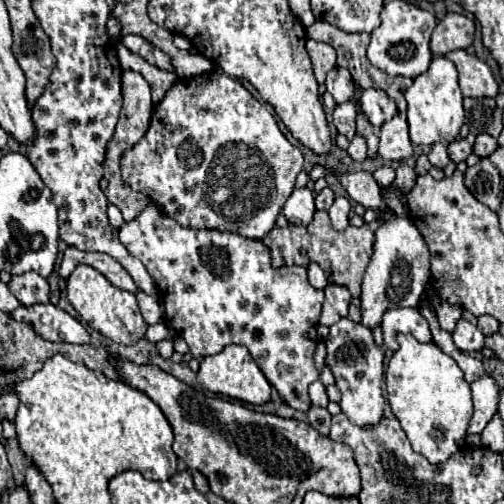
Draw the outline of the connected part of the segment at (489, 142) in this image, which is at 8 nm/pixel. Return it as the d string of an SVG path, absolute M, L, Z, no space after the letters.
M480 133L480 135L476 137L476 143L474 143L472 151L474 151L474 155L478 155L478 157L488 157L488 155L494 153L496 147L498 147L498 141L496 141L492 135Z

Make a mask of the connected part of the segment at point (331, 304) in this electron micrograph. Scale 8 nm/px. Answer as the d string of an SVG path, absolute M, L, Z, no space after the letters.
M330 283L326 289L326 299L324 299L324 309L322 309L322 319L320 323L330 327L332 323L336 323L338 319L346 317L348 315L348 305L350 305L350 291L342 285L336 285L336 283Z

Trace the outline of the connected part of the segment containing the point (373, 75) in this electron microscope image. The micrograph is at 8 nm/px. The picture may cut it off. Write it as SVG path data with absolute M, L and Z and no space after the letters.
M314 21L314 25L310 25L308 29L308 37L310 39L316 39L316 41L324 41L328 45L332 45L338 53L338 65L340 67L346 67L352 75L352 79L356 83L362 85L362 89L368 89L368 87L374 87L374 89L384 89L398 105L400 113L406 111L406 101L404 101L404 91L406 91L406 83L402 77L388 77L384 71L376 69L368 59L366 59L366 47L368 47L368 41L370 41L370 35L368 33L344 33L340 31L338 27L326 23L326 21Z

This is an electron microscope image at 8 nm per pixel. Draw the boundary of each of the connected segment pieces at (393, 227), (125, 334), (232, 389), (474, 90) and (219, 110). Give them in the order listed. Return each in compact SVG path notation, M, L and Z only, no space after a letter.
M384 211L380 215L384 221L376 231L374 255L362 279L362 295L360 295L360 311L366 329L374 329L380 325L380 317L388 309L396 307L416 307L422 291L430 283L430 251L416 225L408 217L400 217L394 211Z
M78 265L70 273L70 277L66 281L66 289L68 289L68 301L72 303L72 307L98 333L114 339L116 343L124 343L124 345L134 345L138 339L144 337L148 325L140 317L140 309L138 309L134 293L122 291L122 289L114 287L94 267L90 267L90 265Z
M226 345L220 353L212 357L204 357L196 373L196 379L198 383L202 383L204 389L212 393L220 393L252 405L264 405L266 401L270 401L270 393L272 393L272 385L266 381L266 377L262 375L250 351L244 345Z
M452 51L446 55L458 69L458 83L464 97L496 97L498 83L490 67L468 51Z
M208 71L208 73L202 73L192 79L176 79L176 83L168 89L164 99L158 105L154 105L154 113L152 113L148 131L144 133L144 137L132 149L126 149L120 157L120 169L122 169L124 183L128 187L132 187L134 191L140 191L140 193L152 197L164 211L168 211L168 215L179 225L193 229L216 229L216 231L238 233L248 239L262 239L274 227L276 217L280 215L288 195L294 191L294 179L302 171L302 163L304 163L304 159L302 159L300 149L294 147L282 135L282 131L276 125L274 115L266 107L262 107L238 79L232 79L222 71Z

